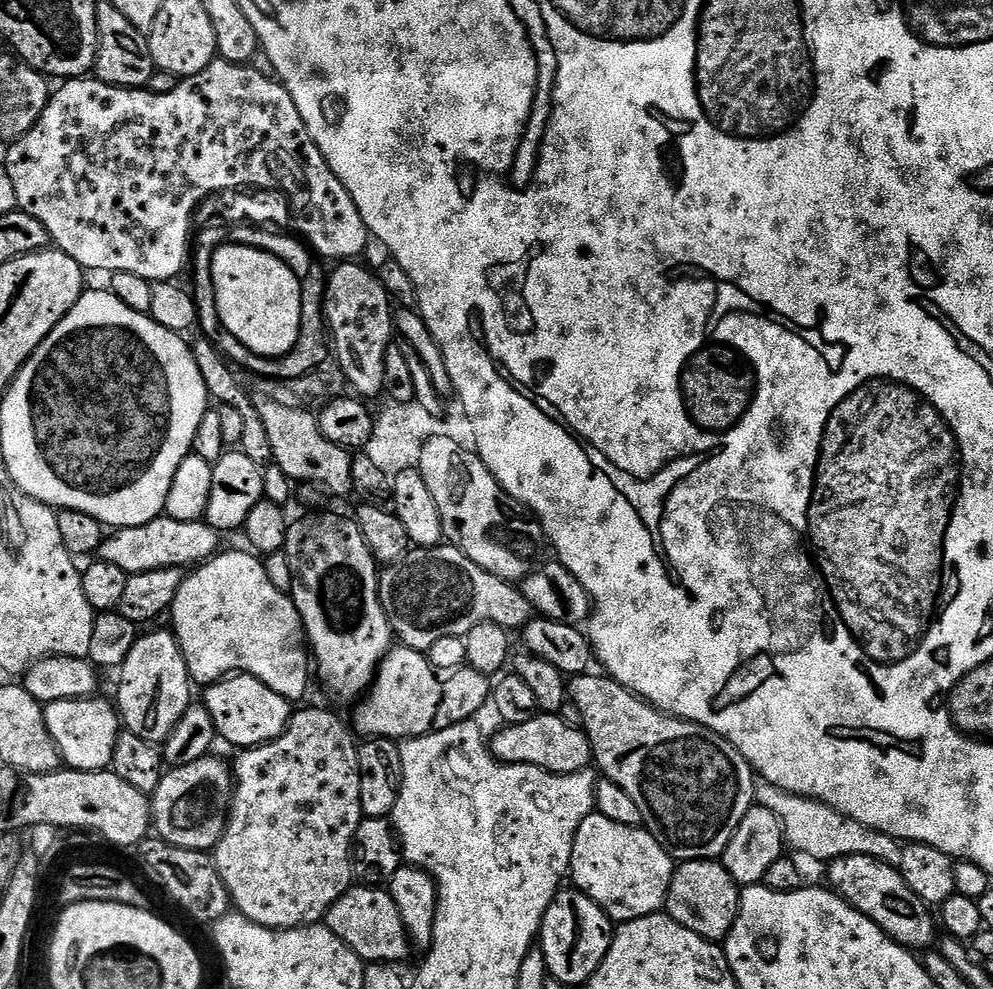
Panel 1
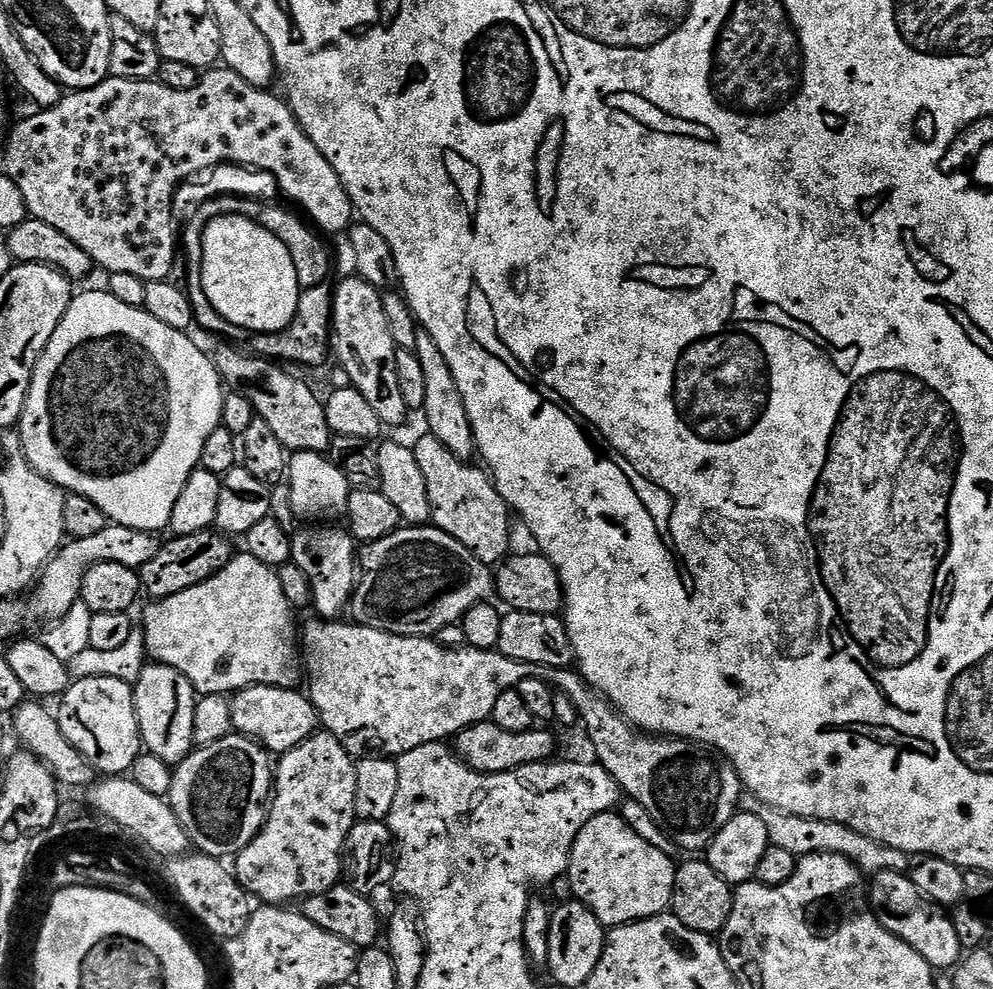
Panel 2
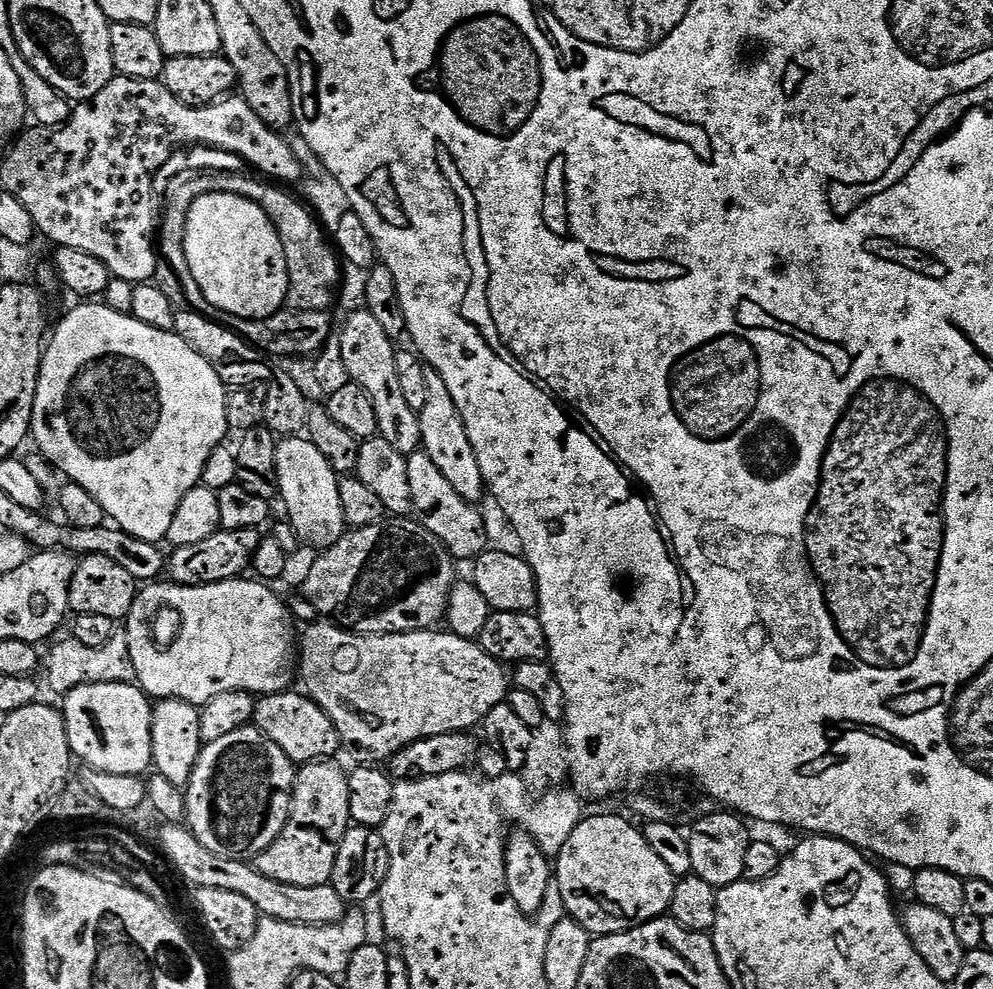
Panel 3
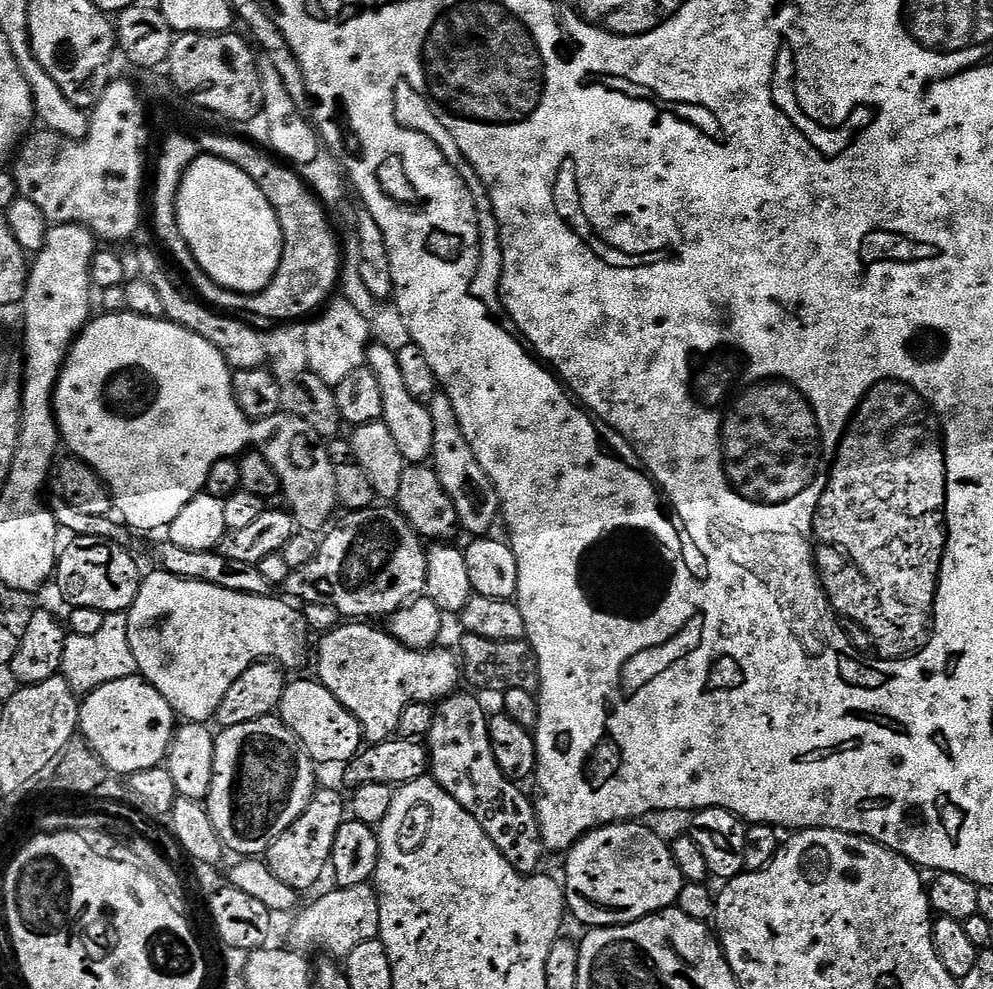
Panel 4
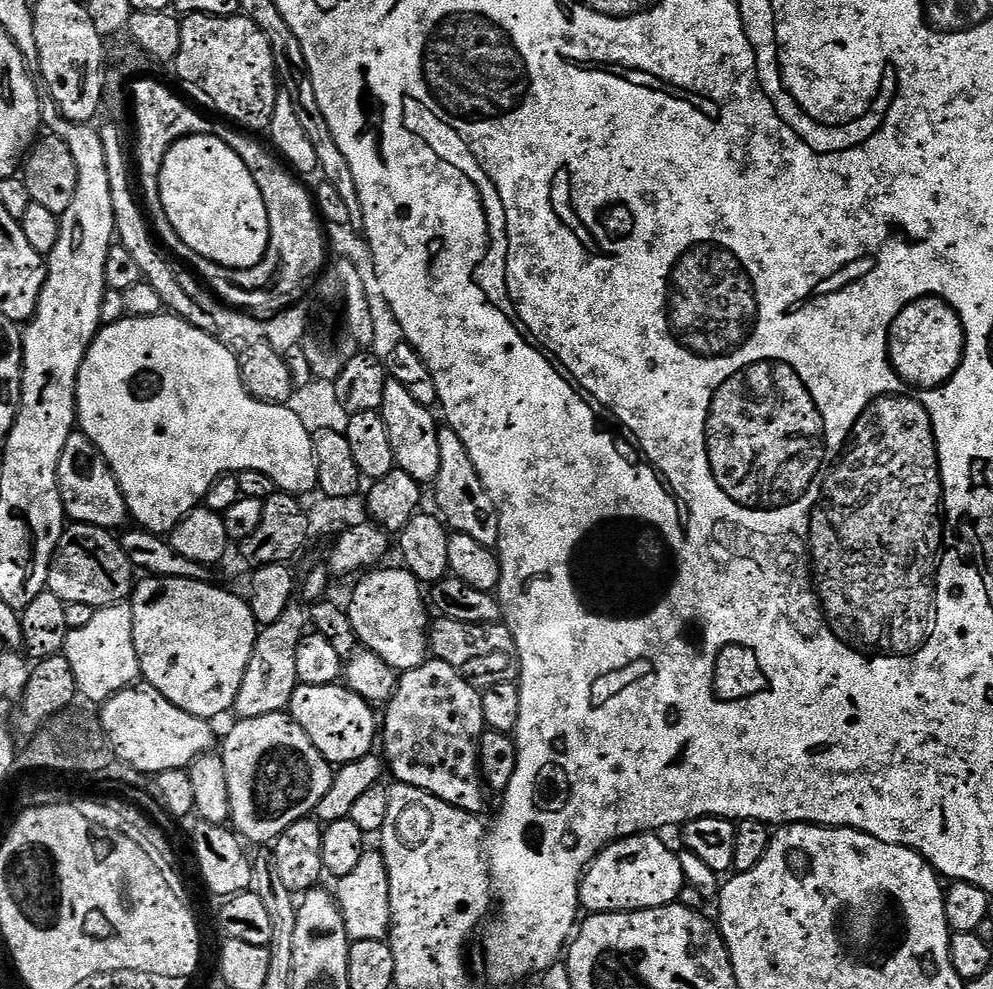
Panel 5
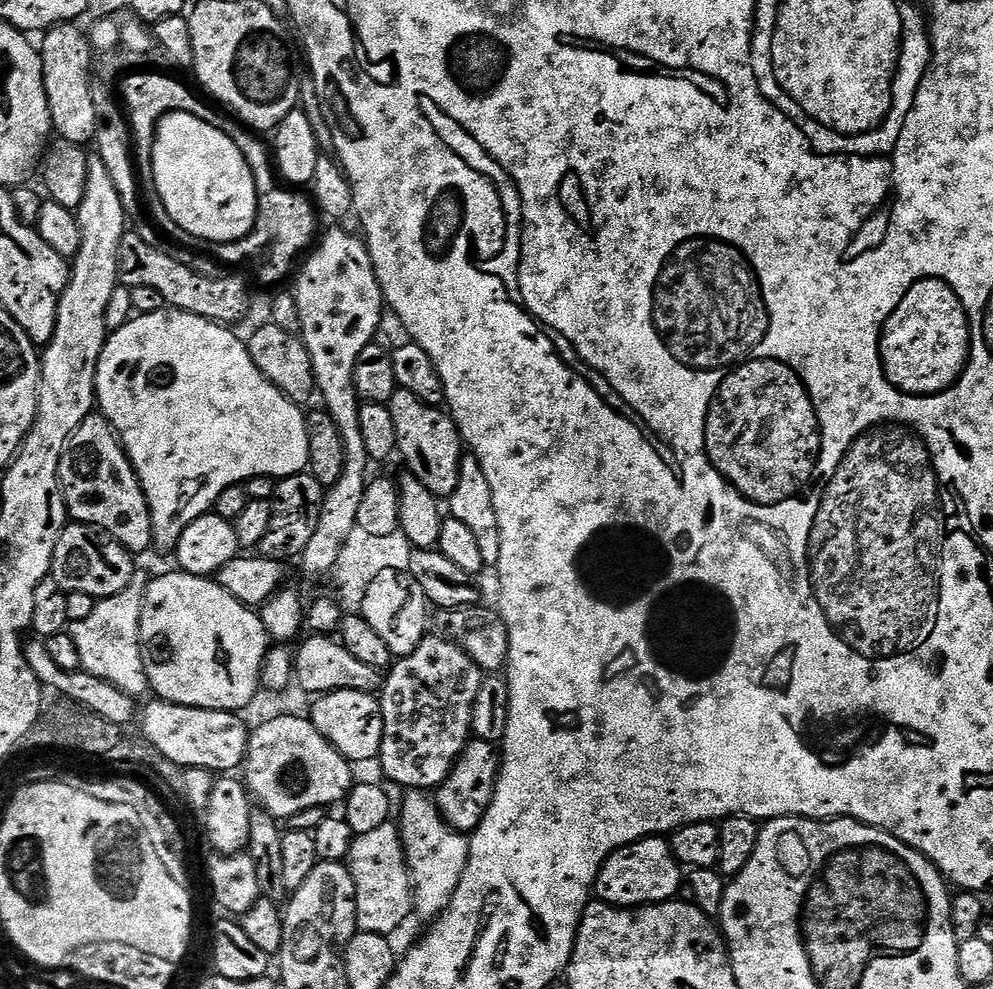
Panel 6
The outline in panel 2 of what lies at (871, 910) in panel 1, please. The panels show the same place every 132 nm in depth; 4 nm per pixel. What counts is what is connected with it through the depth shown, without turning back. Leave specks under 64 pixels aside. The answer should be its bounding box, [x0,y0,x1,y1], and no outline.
[866,872,962,970]

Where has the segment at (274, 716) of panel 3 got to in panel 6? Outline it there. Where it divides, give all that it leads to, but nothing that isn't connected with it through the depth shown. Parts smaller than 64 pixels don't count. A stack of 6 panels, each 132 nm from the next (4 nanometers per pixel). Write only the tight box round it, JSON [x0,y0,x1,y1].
[311,689,384,762]

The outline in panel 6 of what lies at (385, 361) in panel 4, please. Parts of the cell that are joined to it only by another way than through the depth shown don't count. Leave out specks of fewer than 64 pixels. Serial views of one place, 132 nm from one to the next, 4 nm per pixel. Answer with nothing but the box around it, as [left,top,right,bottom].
[387,389,466,498]

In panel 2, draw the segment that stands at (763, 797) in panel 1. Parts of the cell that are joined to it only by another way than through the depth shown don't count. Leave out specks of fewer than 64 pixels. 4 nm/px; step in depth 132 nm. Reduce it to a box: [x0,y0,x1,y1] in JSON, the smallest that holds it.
[736,790,910,875]

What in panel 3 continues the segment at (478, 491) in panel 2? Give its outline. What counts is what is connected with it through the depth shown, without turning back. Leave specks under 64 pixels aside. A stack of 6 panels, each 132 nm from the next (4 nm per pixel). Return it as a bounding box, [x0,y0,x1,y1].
[407,451,489,561]

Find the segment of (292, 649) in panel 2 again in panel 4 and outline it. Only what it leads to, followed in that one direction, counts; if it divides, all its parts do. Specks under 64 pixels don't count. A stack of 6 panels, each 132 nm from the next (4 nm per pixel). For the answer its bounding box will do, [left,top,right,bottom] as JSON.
[126,570,310,724]

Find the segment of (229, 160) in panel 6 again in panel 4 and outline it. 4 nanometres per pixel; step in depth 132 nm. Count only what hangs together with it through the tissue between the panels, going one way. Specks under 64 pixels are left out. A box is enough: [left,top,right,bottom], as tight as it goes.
[176,154,284,294]

